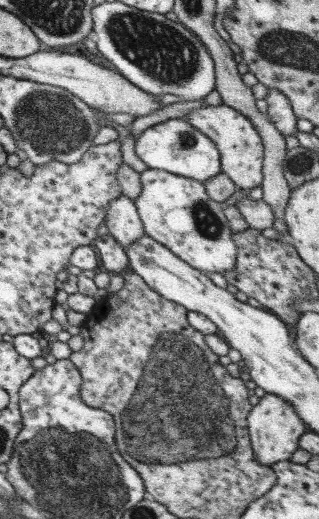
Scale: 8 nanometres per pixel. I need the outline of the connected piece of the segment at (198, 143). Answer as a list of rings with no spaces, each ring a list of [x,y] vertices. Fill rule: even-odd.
[[[183,118],[168,119],[143,130],[135,137],[134,152],[148,169],[158,169],[201,183],[221,172],[216,145],[207,136],[192,128]]]

